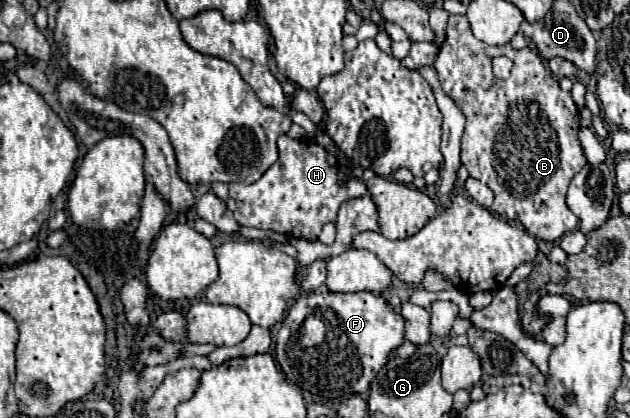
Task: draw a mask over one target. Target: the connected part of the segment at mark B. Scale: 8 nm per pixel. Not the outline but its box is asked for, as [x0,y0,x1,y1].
[435,16,587,242]

